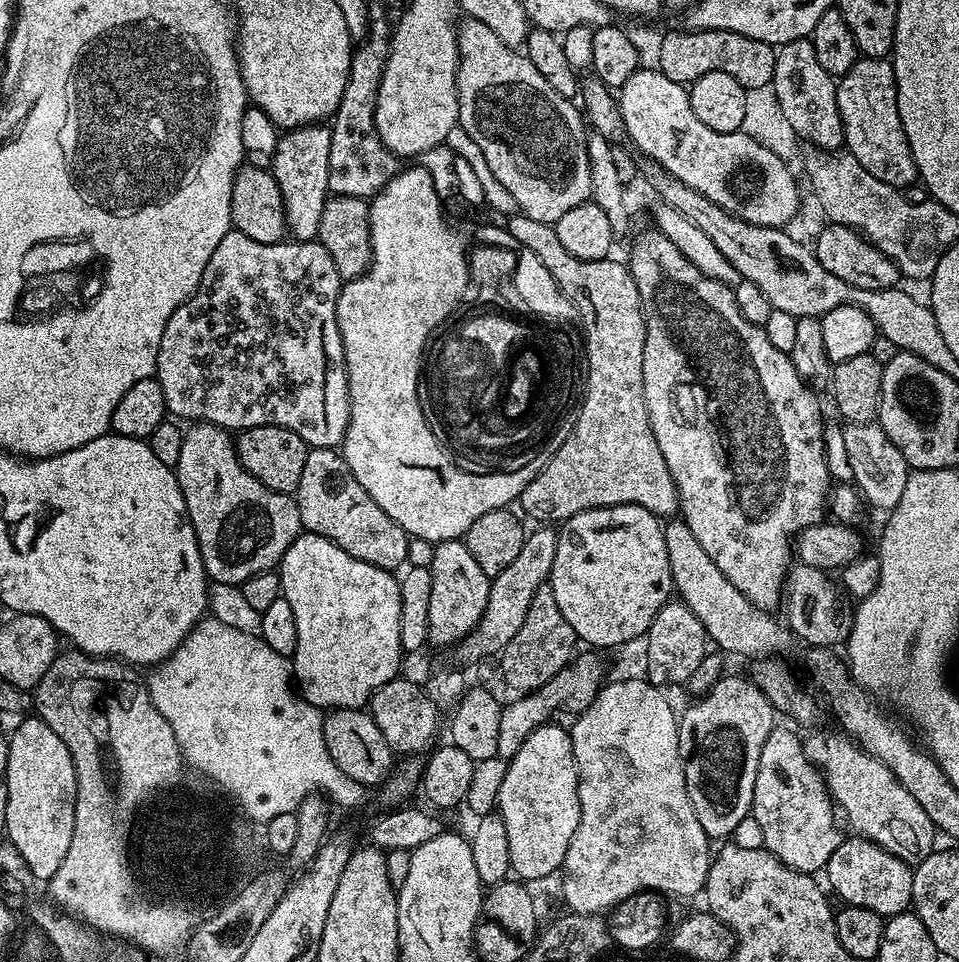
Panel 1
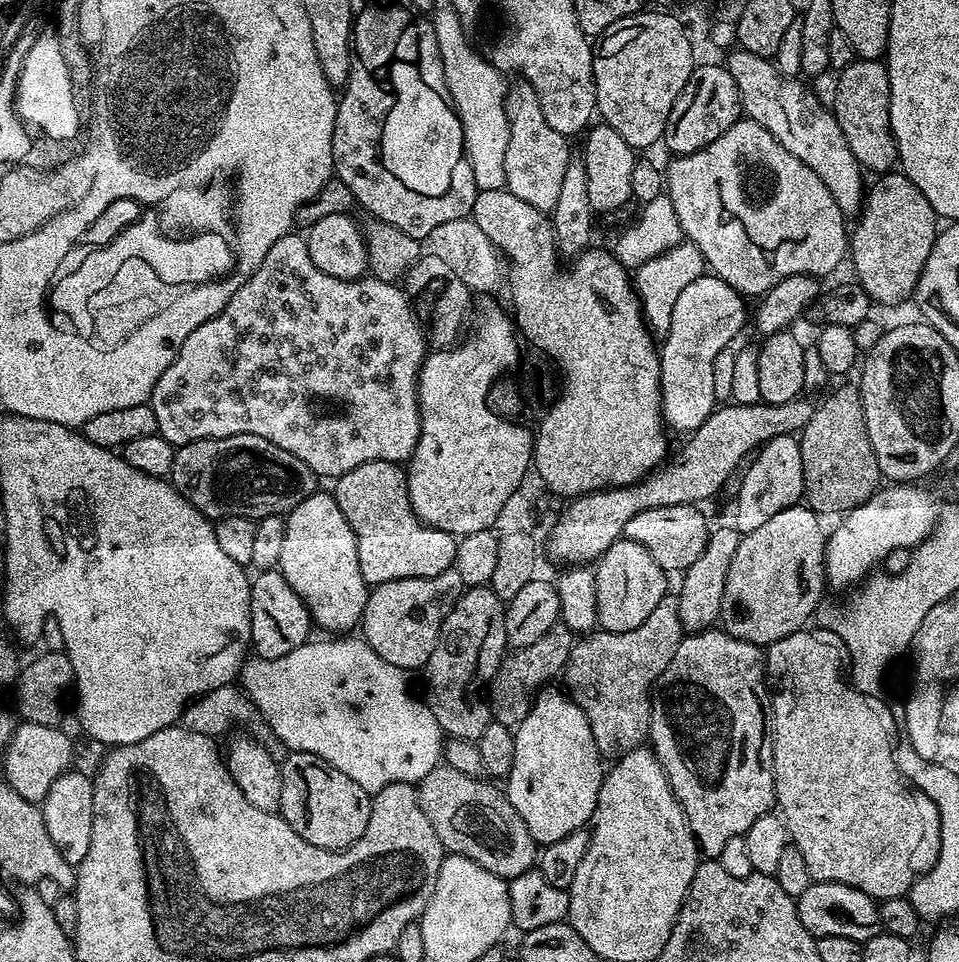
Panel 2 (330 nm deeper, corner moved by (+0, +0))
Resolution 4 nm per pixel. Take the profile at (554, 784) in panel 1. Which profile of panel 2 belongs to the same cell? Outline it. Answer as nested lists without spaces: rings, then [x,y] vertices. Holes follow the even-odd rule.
[[[552,687],[536,693],[532,709],[514,730],[514,766],[506,777],[508,800],[540,846],[558,842],[591,821],[606,771],[586,714],[567,691]]]

